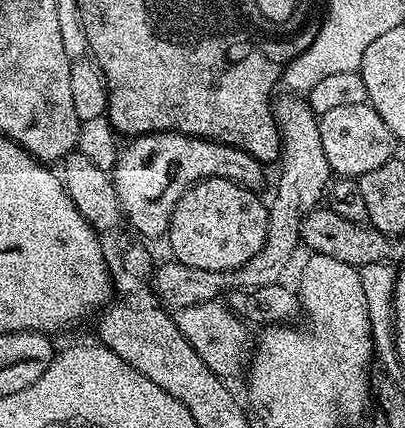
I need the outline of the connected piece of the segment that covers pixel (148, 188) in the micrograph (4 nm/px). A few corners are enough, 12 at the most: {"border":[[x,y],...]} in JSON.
{"border":[[138,134],[111,177],[124,221],[164,239],[197,182],[261,192],[266,167],[189,134]]}

